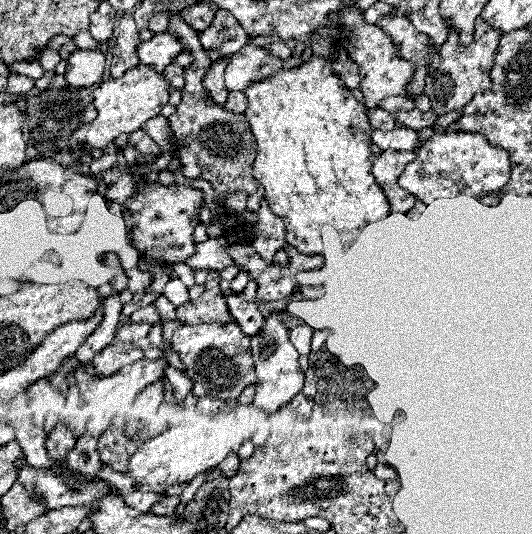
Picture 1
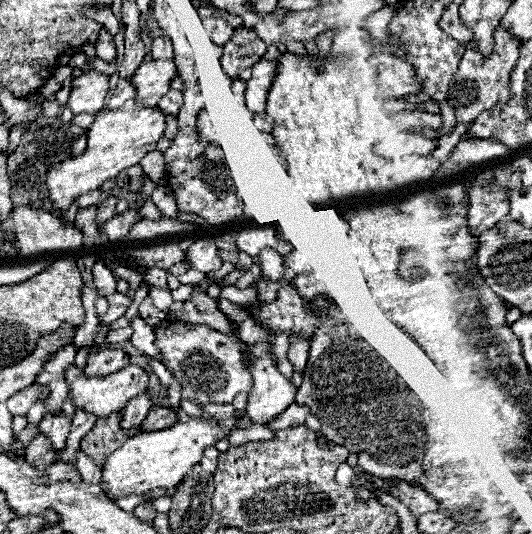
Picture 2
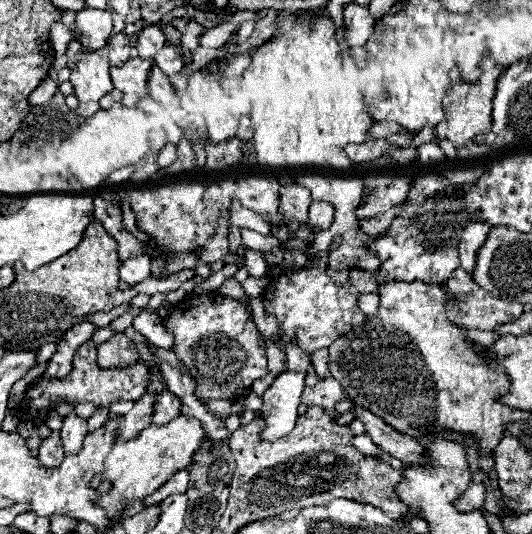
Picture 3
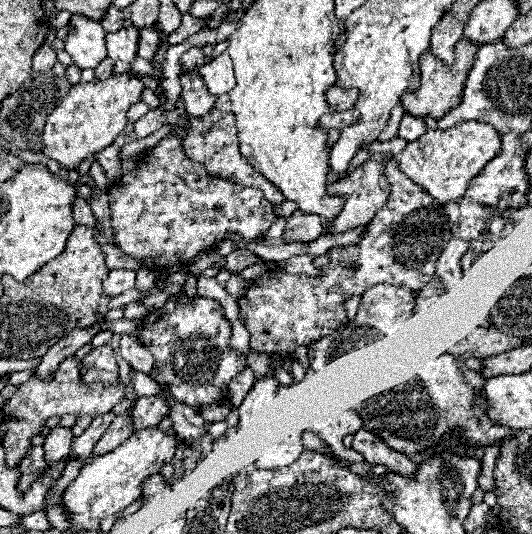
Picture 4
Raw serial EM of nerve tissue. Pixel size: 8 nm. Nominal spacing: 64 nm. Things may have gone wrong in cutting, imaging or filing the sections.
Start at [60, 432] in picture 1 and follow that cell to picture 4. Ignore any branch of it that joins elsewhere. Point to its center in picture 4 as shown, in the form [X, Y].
[33, 466]

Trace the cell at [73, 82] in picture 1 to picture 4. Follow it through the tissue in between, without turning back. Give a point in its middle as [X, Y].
[85, 45]

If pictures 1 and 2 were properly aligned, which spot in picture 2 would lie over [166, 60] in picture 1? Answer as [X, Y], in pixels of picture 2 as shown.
[171, 88]

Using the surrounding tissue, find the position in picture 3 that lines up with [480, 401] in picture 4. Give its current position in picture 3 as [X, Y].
[475, 371]

